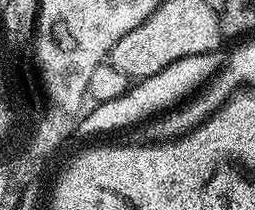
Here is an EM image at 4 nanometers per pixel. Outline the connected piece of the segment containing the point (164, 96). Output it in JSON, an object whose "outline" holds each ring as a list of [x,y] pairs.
{"outline":[[[220,50],[202,52],[194,56],[182,56],[182,60],[174,60],[174,64],[166,64],[162,72],[154,72],[154,76],[146,76],[135,84],[129,85],[128,90],[122,92],[122,96],[116,97],[109,104],[100,105],[97,115],[85,113],[83,119],[79,119],[78,126],[87,136],[108,134],[111,130],[124,130],[127,126],[135,128],[155,118],[157,114],[171,110],[191,98],[201,86],[219,74],[225,61],[225,55]]]}

